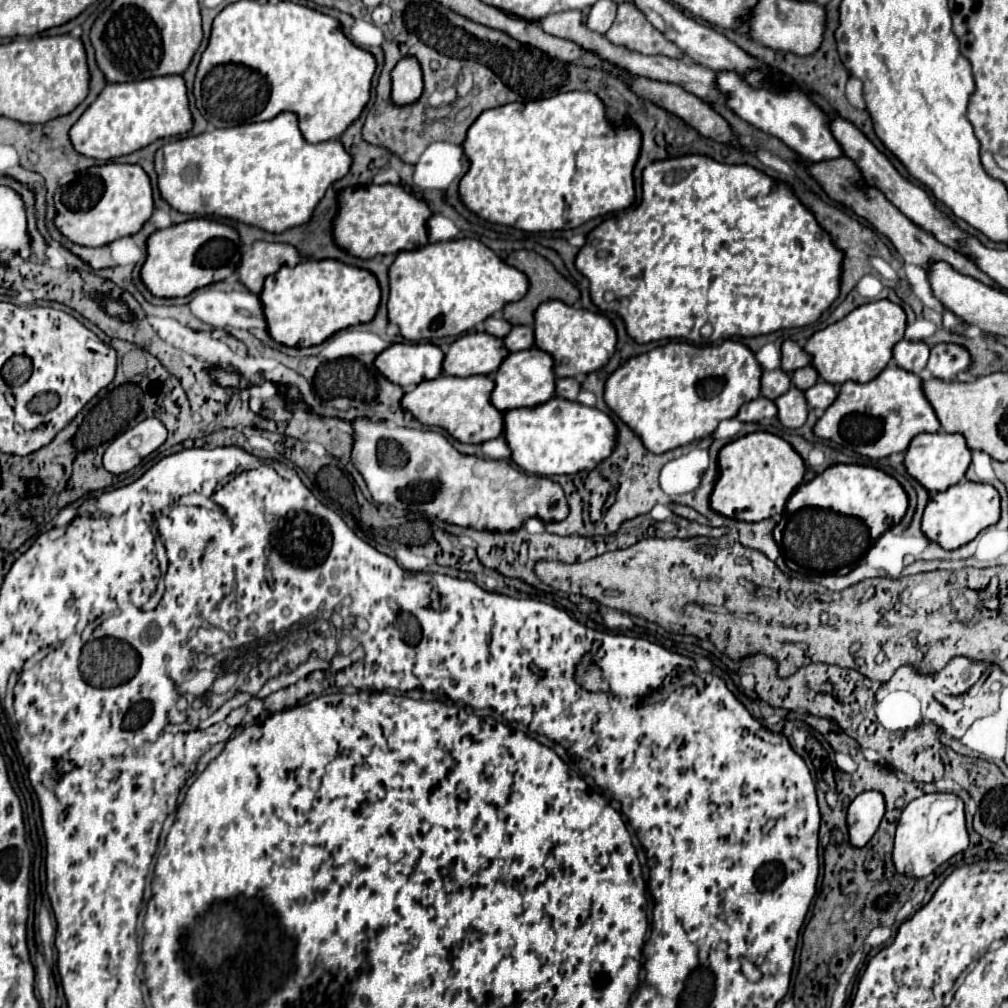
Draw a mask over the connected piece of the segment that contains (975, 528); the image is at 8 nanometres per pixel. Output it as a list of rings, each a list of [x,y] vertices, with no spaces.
[[[962,480],[950,486],[946,492],[934,492],[922,516],[924,534],[946,550],[960,548],[972,542],[980,530],[996,524],[1000,520],[1000,494],[990,484],[976,484]]]

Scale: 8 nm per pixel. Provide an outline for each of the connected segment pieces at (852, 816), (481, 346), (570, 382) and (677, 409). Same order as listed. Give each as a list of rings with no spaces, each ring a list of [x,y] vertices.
[[[876,790],[862,792],[848,808],[848,832],[852,846],[866,846],[884,816],[884,796]]]
[[[470,332],[450,344],[444,360],[444,374],[450,376],[474,376],[492,374],[500,366],[500,360],[508,356],[504,340],[486,332]]]
[[[560,378],[556,382],[556,396],[560,396],[560,398],[576,400],[580,390],[582,390],[582,384],[576,378]]]
[[[726,340],[722,344],[708,346],[690,342],[668,342],[646,354],[634,356],[624,366],[620,366],[606,382],[604,400],[642,438],[644,446],[650,452],[662,454],[712,436],[720,420],[734,418],[744,402],[760,396],[760,376],[762,366],[758,364],[754,352],[742,342]]]

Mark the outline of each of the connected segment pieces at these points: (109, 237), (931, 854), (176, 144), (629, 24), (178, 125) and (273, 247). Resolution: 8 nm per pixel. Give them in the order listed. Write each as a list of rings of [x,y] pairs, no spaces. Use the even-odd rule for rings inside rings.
[[[108,162],[92,166],[76,176],[70,186],[54,194],[58,230],[80,246],[106,246],[118,238],[136,234],[154,212],[152,184],[148,174],[136,164]]]
[[[924,794],[904,808],[896,828],[892,858],[900,874],[924,878],[958,852],[964,852],[968,844],[970,838],[966,830],[964,802],[956,794]]]
[[[282,112],[266,122],[240,124],[234,128],[216,128],[200,136],[180,138],[168,142],[156,152],[156,174],[162,198],[178,212],[198,216],[232,218],[244,224],[258,226],[268,232],[284,232],[288,228],[306,224],[314,208],[324,198],[330,184],[344,178],[352,168],[352,156],[344,150],[340,140],[326,140],[310,144],[298,128],[294,112]]]
[[[624,2],[618,8],[614,24],[606,32],[606,38],[616,46],[626,46],[640,54],[664,54],[670,58],[682,58],[676,44],[666,40],[632,2]]]
[[[158,76],[142,82],[106,84],[100,96],[88,106],[70,130],[74,148],[90,158],[108,162],[132,154],[154,140],[180,136],[192,130],[192,112],[188,104],[186,82],[182,76]]]
[[[254,242],[242,256],[238,266],[240,280],[246,284],[250,292],[260,294],[264,288],[264,280],[278,272],[280,266],[296,266],[304,260],[304,256],[292,246],[282,242]]]

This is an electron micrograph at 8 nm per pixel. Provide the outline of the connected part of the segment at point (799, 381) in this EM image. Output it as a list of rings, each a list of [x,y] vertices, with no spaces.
[[[804,366],[804,368],[800,368],[800,370],[796,370],[792,374],[792,384],[796,388],[800,388],[800,390],[808,390],[810,386],[814,386],[818,382],[818,378],[820,376],[818,376],[814,366]]]

